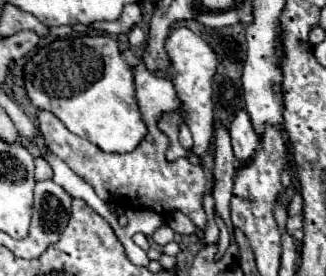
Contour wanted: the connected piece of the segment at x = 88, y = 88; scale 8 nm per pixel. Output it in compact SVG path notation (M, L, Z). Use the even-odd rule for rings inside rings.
M105 34L69 36L39 50L25 64L25 90L31 104L53 112L67 130L87 138L103 152L131 152L147 134L147 128L135 100L133 72L121 58L117 42Z

